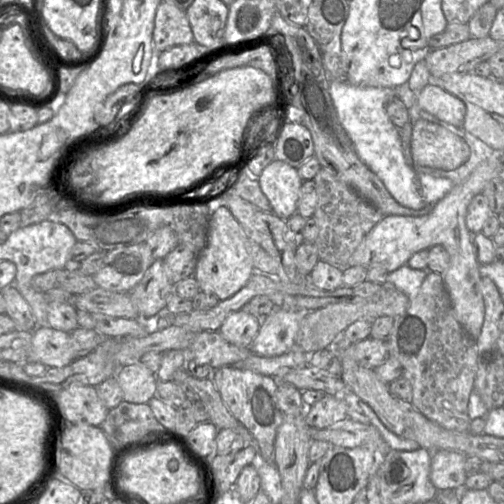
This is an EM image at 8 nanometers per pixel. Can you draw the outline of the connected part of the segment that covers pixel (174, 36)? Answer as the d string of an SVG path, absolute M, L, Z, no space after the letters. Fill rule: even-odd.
M162 1L157 8L153 30L153 45L157 52L194 42L186 10Z

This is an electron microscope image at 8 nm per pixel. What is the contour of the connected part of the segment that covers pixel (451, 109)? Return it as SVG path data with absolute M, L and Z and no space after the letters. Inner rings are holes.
M426 85L416 94L416 103L438 119L462 127L466 106L458 97L435 85Z

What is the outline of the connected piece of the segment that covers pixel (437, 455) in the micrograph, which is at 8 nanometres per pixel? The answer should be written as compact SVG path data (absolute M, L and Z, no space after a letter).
M455 451L432 452L430 481L438 491L462 487L468 477L465 471L467 456Z

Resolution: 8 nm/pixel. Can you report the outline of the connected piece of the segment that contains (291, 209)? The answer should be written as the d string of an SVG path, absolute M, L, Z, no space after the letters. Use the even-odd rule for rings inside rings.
M277 159L267 165L258 177L259 186L270 202L272 212L284 220L297 212L302 182L297 168Z

